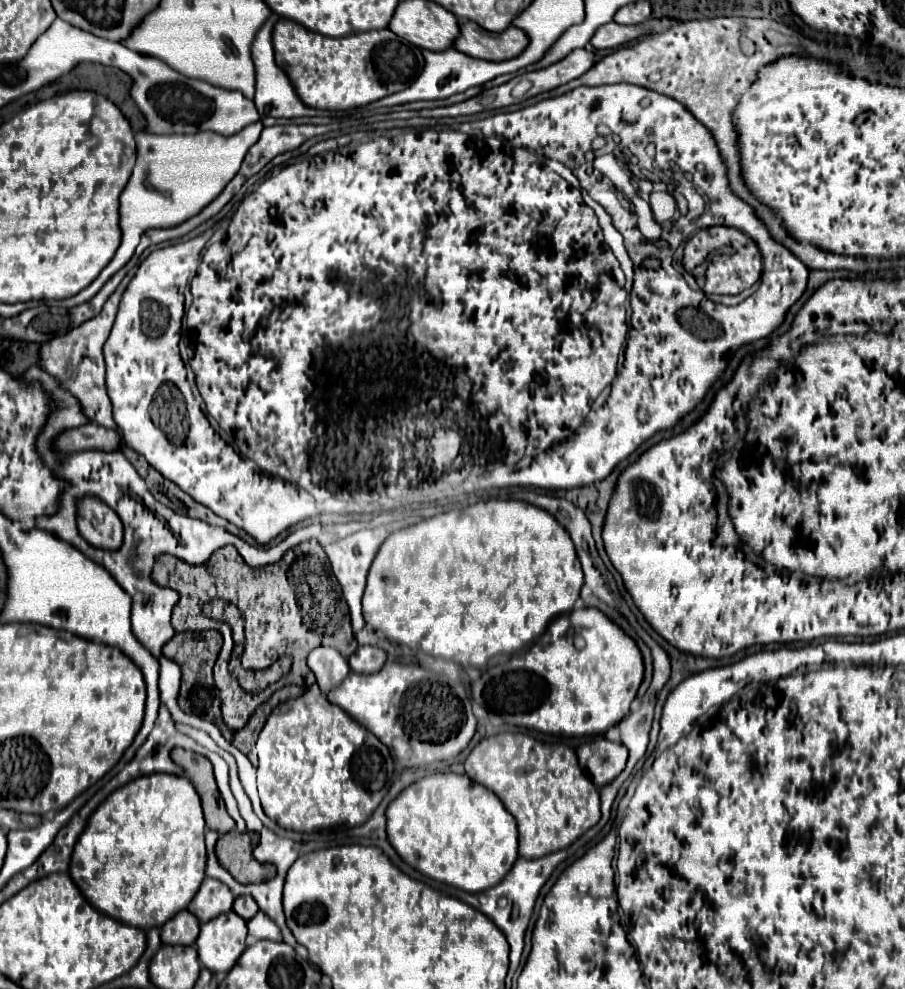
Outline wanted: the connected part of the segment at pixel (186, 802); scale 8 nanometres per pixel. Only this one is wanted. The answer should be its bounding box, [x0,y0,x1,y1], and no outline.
[68,774,204,930]

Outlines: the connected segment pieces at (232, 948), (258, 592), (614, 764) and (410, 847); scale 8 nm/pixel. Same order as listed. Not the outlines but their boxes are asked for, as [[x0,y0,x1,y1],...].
[[196,910,246,972],[152,540,358,688],[576,738,628,788],[388,774,518,892]]

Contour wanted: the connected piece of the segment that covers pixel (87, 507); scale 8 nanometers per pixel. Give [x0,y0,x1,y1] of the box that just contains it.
[78,498,122,548]

